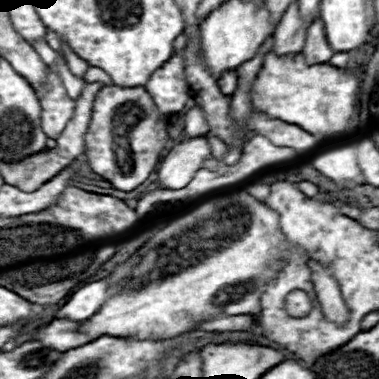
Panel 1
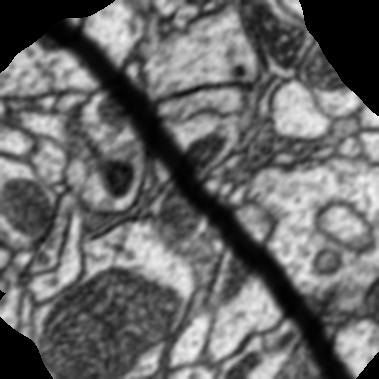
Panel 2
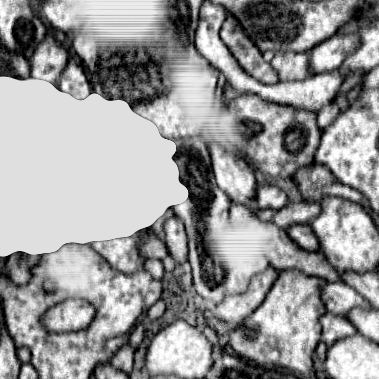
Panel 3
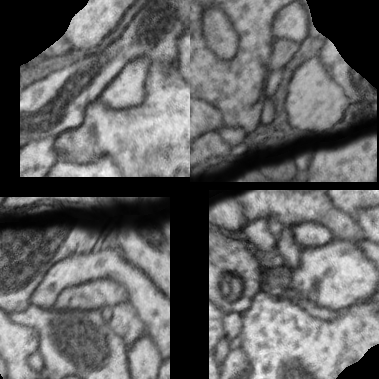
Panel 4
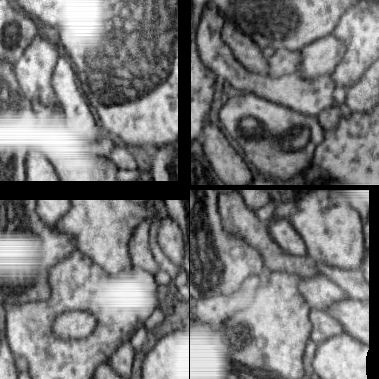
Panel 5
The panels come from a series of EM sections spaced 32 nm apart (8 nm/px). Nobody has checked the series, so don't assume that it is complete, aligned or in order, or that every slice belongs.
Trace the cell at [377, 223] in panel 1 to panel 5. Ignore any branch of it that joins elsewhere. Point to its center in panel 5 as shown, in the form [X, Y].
[120, 361]

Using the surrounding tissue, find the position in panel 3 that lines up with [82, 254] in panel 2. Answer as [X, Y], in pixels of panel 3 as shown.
[212, 63]

